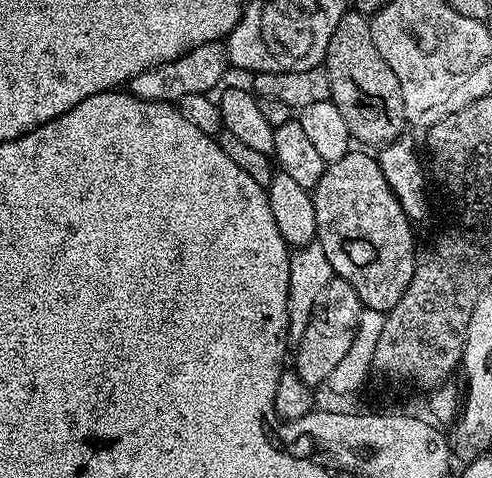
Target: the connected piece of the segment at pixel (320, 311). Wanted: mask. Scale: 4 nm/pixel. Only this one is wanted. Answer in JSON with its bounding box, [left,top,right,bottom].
[294,278,362,384]

